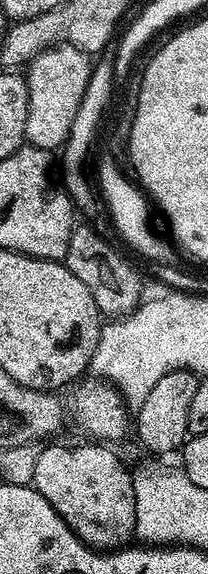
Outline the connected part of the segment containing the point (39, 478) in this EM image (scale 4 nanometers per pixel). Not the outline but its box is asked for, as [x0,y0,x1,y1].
[31,442,135,550]

